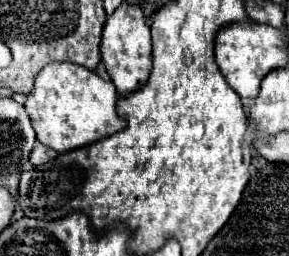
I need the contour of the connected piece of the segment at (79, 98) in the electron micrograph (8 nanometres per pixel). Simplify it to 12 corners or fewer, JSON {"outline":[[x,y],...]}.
{"outline":[[54,61],[24,107],[66,153],[126,127],[114,83]]}

